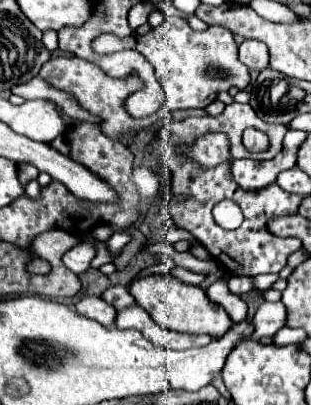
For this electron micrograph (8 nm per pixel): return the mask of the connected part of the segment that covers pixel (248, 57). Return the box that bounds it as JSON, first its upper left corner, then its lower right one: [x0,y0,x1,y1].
[239,40,269,72]

